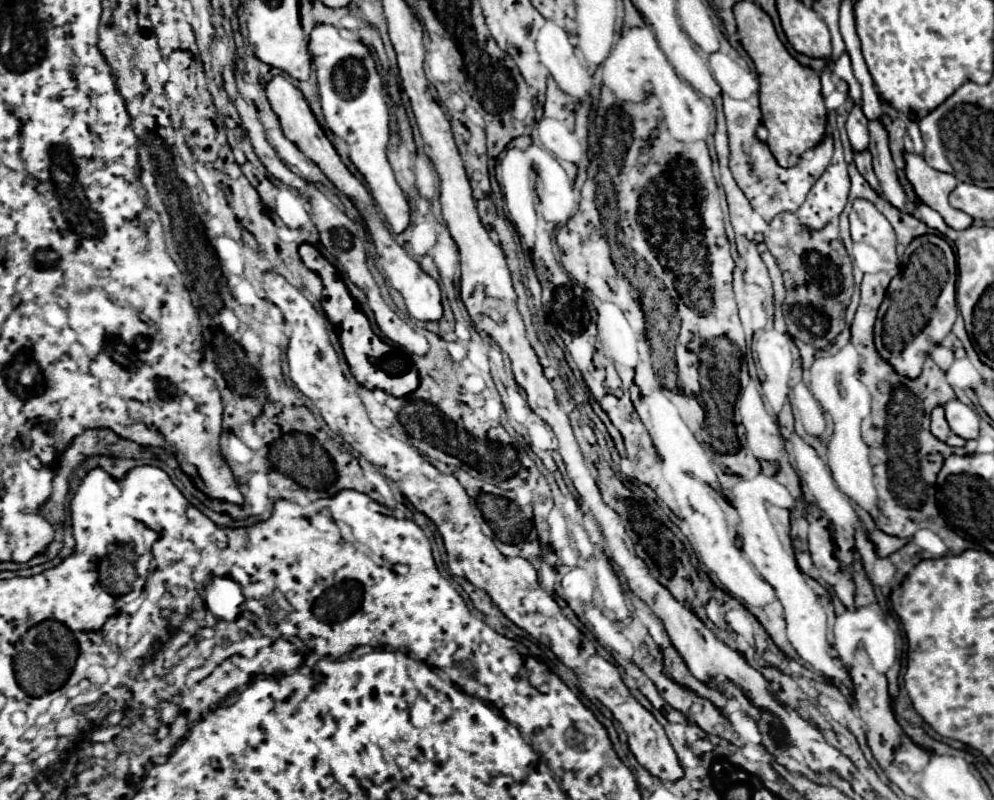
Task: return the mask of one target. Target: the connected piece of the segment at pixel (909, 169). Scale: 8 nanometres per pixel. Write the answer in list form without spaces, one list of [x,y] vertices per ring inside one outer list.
[[[905,152],[905,178],[913,186],[917,198],[927,204],[929,208],[937,210],[945,224],[955,230],[965,230],[973,224],[973,218],[963,214],[961,210],[955,210],[947,196],[957,186],[957,180],[951,174],[943,174],[935,168],[931,168],[921,156]]]

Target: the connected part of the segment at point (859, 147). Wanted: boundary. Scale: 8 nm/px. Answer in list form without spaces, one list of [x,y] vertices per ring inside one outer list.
[[[855,104],[849,118],[847,118],[847,136],[851,142],[851,148],[855,152],[863,152],[869,146],[869,130],[867,130],[867,118],[861,112],[861,104]]]

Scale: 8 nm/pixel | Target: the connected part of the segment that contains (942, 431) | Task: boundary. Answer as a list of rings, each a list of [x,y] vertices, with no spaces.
[[[937,406],[937,408],[933,410],[933,414],[931,414],[931,434],[933,434],[935,438],[939,438],[941,442],[945,442],[947,436],[949,436],[949,432],[951,432],[951,430],[949,430],[949,426],[947,426],[943,408]]]

